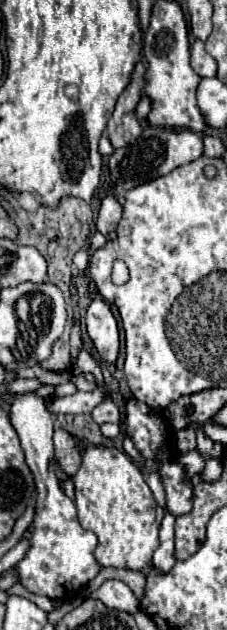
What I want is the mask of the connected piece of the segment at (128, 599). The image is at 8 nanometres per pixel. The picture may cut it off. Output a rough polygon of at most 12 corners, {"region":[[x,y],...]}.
{"region":[[106,580],[86,598],[136,614],[140,602],[120,580]]}

